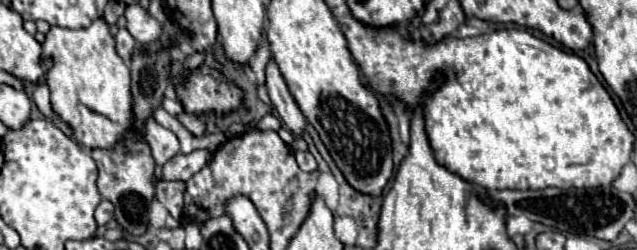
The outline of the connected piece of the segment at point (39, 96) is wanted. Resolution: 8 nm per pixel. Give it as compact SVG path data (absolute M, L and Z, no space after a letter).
M36 83L36 87L34 87L34 93L32 93L32 99L34 99L34 103L38 105L38 109L40 109L40 113L44 115L44 117L48 117L48 119L52 119L66 135L72 135L72 131L70 131L70 127L68 125L64 125L56 115L54 115L54 111L52 111L52 107L50 107L50 91L48 91L48 85L46 83Z

